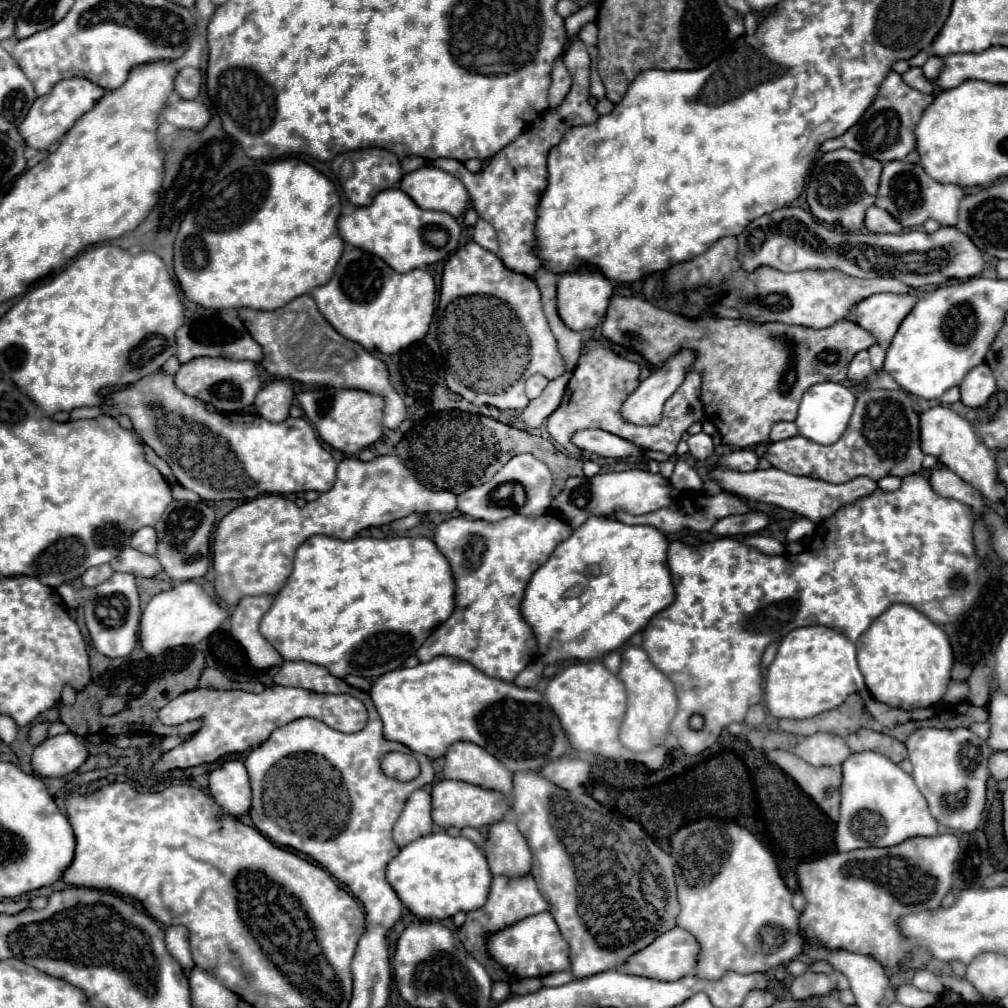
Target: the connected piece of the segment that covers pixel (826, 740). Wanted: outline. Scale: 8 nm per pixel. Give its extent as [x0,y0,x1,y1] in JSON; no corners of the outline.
[794,733,850,767]

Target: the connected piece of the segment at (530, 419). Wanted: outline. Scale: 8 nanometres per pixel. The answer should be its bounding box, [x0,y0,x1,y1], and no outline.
[522,373,570,429]

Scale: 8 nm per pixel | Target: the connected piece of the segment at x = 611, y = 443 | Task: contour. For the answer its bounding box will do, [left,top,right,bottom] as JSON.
[572,429,644,459]

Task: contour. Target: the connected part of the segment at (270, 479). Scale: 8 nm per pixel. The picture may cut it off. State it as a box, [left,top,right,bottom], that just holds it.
[102,371,336,501]

